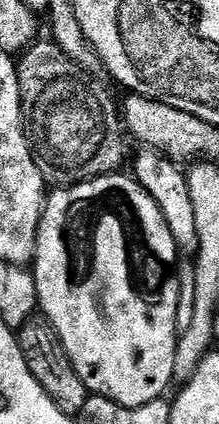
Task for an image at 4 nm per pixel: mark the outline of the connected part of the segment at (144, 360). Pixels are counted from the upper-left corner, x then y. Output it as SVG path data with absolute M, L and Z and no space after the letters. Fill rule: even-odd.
M113 174L110 176L95 176L92 180L81 180L79 184L57 187L47 193L44 201L44 213L38 226L36 239L36 255L34 257L34 275L38 286L40 299L39 311L47 316L54 330L60 335L62 346L74 366L78 370L78 378L88 387L94 396L105 396L127 408L146 406L146 402L154 402L165 395L168 383L174 380L174 358L176 357L176 342L178 331L176 319L179 306L179 274L177 267L182 260L181 249L176 247L174 234L165 231L160 240L160 252L152 245L152 219L160 215L160 207L154 202L151 194L138 181L128 174Z

